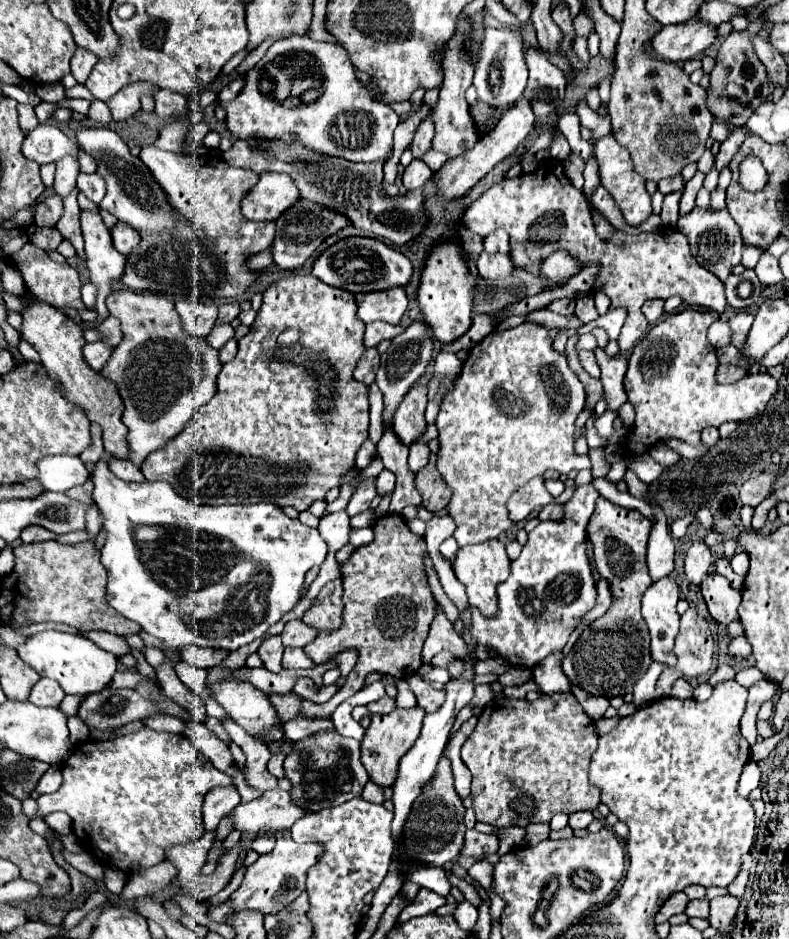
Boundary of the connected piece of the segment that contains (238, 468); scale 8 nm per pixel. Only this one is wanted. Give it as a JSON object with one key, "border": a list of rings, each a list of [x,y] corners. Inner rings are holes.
{"border":[[[294,274],[288,278],[282,278],[274,284],[268,286],[268,290],[264,292],[264,300],[262,306],[256,314],[254,324],[250,326],[250,332],[238,340],[238,354],[234,356],[234,360],[226,362],[222,366],[222,372],[218,374],[218,392],[216,396],[200,408],[200,412],[196,412],[196,416],[192,418],[192,422],[176,436],[172,438],[172,442],[168,442],[164,448],[148,454],[148,458],[144,460],[144,466],[140,468],[142,474],[146,476],[146,480],[154,482],[154,480],[166,480],[174,486],[174,490],[180,496],[188,496],[188,500],[196,502],[196,504],[252,504],[252,502],[272,502],[278,506],[294,506],[298,512],[304,512],[312,506],[312,502],[316,500],[324,500],[326,492],[334,486],[340,486],[342,478],[354,468],[354,458],[358,448],[368,440],[368,388],[366,384],[354,380],[354,368],[356,362],[360,360],[362,352],[366,350],[364,346],[364,322],[356,316],[356,300],[354,294],[348,290],[340,290],[340,288],[332,288],[324,282],[320,282],[318,278],[314,278],[312,274]]]}

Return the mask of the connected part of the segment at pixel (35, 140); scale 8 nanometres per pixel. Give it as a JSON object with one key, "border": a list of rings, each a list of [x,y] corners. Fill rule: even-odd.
{"border":[[[38,124],[32,132],[26,134],[22,154],[38,164],[48,164],[68,154],[72,146],[76,146],[76,142],[68,140],[68,136],[60,128],[52,124]]]}

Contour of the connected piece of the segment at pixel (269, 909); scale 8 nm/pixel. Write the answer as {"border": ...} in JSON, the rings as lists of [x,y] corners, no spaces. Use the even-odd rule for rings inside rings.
{"border":[[[284,834],[284,838],[276,840],[276,846],[272,852],[260,854],[260,858],[252,866],[248,866],[240,888],[224,904],[210,910],[208,916],[214,922],[226,922],[228,914],[234,910],[252,908],[252,910],[258,910],[262,914],[272,914],[276,910],[282,910],[294,898],[298,898],[300,892],[306,888],[306,874],[308,874],[310,866],[314,866],[316,860],[322,856],[322,852],[324,852],[324,846],[320,846],[316,842],[298,844],[288,834]]]}

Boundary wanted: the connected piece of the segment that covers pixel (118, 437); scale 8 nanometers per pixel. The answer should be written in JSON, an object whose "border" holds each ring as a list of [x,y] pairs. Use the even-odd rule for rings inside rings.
{"border":[[[46,302],[30,304],[28,308],[24,308],[22,318],[24,318],[24,324],[20,330],[21,338],[28,340],[38,350],[48,374],[52,374],[52,378],[56,378],[56,382],[62,384],[68,398],[72,398],[72,402],[76,402],[78,406],[84,406],[84,412],[88,414],[90,422],[96,422],[102,426],[106,452],[116,458],[126,458],[128,456],[128,442],[126,442],[128,428],[122,422],[124,402],[116,390],[116,384],[104,378],[100,372],[92,370],[90,364],[84,360],[82,348],[86,340],[84,340],[82,328],[76,326],[72,320],[68,320],[56,308],[48,306]]]}

